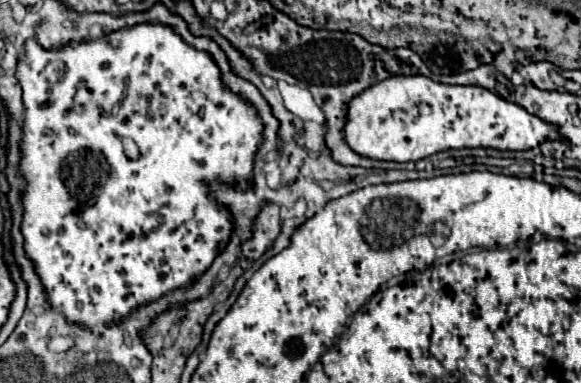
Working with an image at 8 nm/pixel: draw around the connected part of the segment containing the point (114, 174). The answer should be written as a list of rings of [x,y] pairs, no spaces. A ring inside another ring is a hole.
[[[136,24],[132,28],[124,28],[112,32],[110,36],[94,38],[92,42],[82,44],[68,44],[58,50],[44,50],[38,46],[36,40],[28,40],[24,48],[24,56],[18,62],[16,76],[24,90],[24,142],[20,170],[26,178],[26,192],[22,198],[24,204],[24,220],[22,220],[22,234],[24,234],[24,250],[34,260],[40,280],[46,288],[48,300],[52,306],[62,312],[70,322],[80,322],[88,330],[108,330],[114,326],[116,320],[126,316],[132,308],[156,300],[168,290],[186,286],[194,278],[198,278],[214,260],[218,252],[224,250],[228,244],[228,236],[232,230],[230,214],[222,210],[218,204],[208,200],[210,186],[226,184],[226,182],[246,182],[252,172],[252,160],[262,140],[262,124],[250,104],[240,100],[236,94],[228,92],[218,76],[218,66],[206,52],[198,52],[182,42],[168,26],[152,26],[152,24]],[[122,138],[132,138],[140,150],[138,160],[124,158]]]

